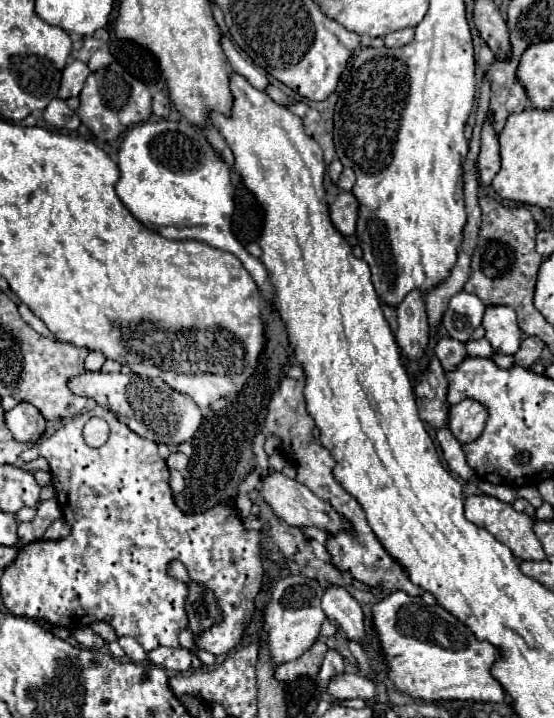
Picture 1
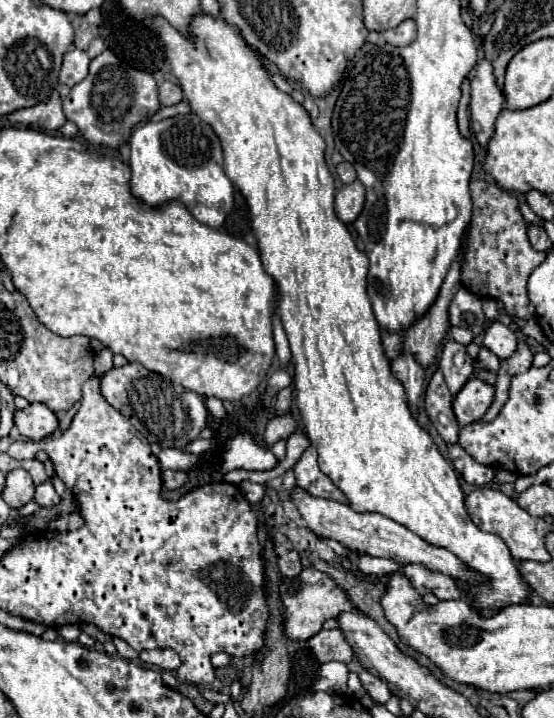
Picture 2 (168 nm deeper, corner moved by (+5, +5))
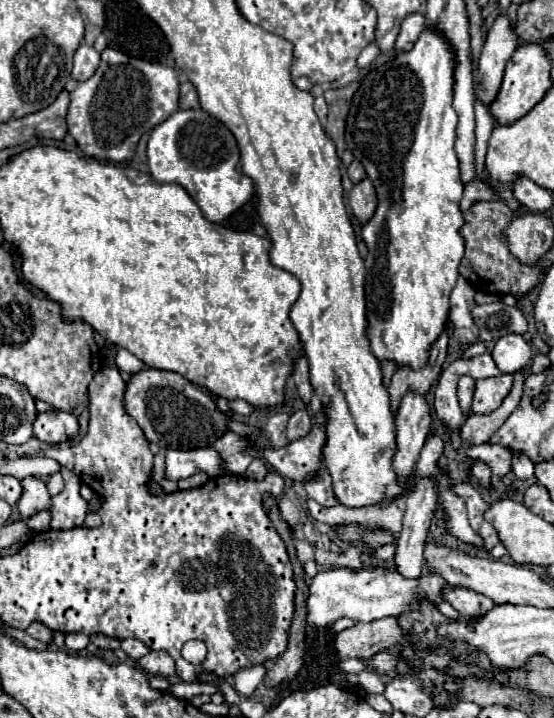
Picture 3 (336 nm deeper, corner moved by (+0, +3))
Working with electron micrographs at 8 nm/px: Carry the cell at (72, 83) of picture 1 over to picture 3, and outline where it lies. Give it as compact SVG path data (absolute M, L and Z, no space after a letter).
M81 43L79 49L75 51L75 57L73 57L71 77L75 81L87 81L95 73L99 61L101 61L99 53L93 47L89 47L87 43Z

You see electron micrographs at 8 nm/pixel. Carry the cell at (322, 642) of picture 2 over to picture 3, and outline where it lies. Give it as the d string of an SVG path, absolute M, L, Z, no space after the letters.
M395 617L375 619L369 623L355 623L351 629L345 629L335 635L335 651L339 659L369 659L371 655L397 643L405 631L397 625Z

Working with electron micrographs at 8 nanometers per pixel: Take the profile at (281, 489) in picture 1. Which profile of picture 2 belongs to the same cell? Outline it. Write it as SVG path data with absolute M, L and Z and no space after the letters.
M296 487L292 491L292 499L294 505L298 507L302 519L306 521L306 525L324 539L334 539L358 553L368 553L372 557L386 557L386 559L394 559L398 563L418 563L430 571L438 571L444 573L452 579L458 581L468 581L470 585L478 585L488 581L484 575L480 575L478 571L470 569L464 561L460 561L454 553L450 553L444 547L436 547L426 543L422 537L418 537L416 533L412 533L408 527L380 515L380 513L358 513L354 511L350 505L346 503L336 503L330 499L320 499L320 497L312 497L308 495L304 489Z

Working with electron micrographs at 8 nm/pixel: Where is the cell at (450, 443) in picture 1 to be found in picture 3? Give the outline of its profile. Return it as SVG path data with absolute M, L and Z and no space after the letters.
M477 461L477 463L473 463L473 467L471 467L471 477L473 477L479 485L489 487L489 481L491 481L491 469L489 469L485 463Z

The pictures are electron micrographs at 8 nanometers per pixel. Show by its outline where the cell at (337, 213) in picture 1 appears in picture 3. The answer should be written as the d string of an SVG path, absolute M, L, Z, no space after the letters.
M363 179L361 183L357 183L351 189L349 205L353 209L353 215L361 223L367 223L371 219L371 215L375 213L375 207L377 207L377 195L375 195L375 189L373 189L369 179Z

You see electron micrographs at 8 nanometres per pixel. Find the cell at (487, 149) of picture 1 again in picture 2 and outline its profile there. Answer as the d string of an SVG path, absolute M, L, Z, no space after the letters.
M482 59L474 67L472 77L472 101L470 101L470 113L472 113L472 131L476 135L476 141L486 147L492 133L498 113L504 109L504 95L502 89L496 85L494 67L488 59Z

